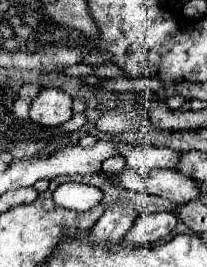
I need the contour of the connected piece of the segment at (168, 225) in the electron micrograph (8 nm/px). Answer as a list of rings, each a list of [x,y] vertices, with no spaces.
[[[147,213],[135,221],[133,229],[127,233],[125,243],[133,245],[151,245],[165,235],[169,235],[177,225],[175,213]]]

